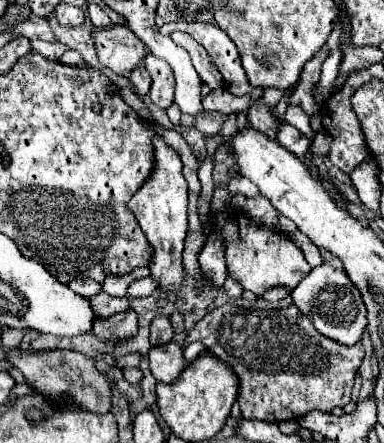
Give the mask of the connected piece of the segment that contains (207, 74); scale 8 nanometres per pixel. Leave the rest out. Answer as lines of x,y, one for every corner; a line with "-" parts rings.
173,32
173,34
171,34
171,40
173,40
175,44
179,44
179,46
183,46
183,48
189,52
189,56
191,56
191,60
193,60
193,66
195,66
195,70
197,70
197,74
199,74
199,78
201,78
211,90
223,86
223,78
221,78
219,70
215,68
215,64
213,64
211,58
207,56
205,48
203,48
197,40
193,40
193,38
191,38
189,34
185,34
185,32

